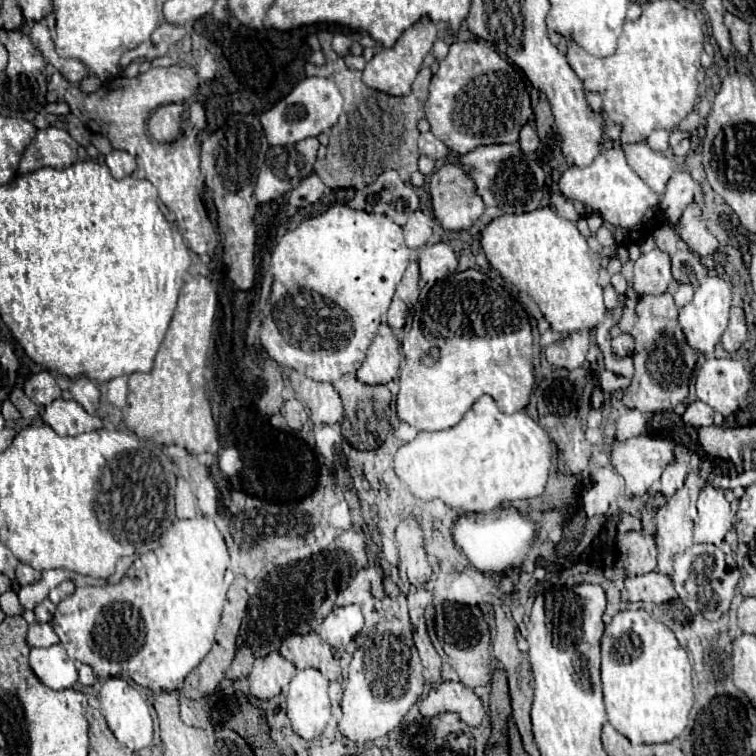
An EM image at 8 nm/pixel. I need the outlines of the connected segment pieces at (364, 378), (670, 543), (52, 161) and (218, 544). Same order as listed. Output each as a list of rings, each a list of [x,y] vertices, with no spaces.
[[[386,322],[380,324],[378,334],[368,346],[366,360],[358,368],[356,378],[364,384],[386,384],[398,376],[400,352],[398,342]]]
[[[690,482],[678,490],[664,508],[656,514],[656,544],[658,544],[658,572],[672,576],[672,558],[686,552],[692,542],[692,518],[690,518]]]
[[[48,126],[38,130],[30,146],[26,148],[20,160],[20,174],[34,172],[38,168],[68,168],[76,160],[78,142],[66,132],[56,126]]]
[[[198,516],[192,520],[176,520],[172,530],[160,538],[160,546],[150,554],[140,556],[140,560],[144,568],[130,566],[118,584],[76,588],[72,596],[56,606],[56,614],[50,624],[54,624],[54,632],[68,656],[92,666],[98,678],[132,678],[138,686],[154,692],[154,700],[162,692],[178,694],[178,716],[184,722],[180,690],[186,674],[192,672],[210,652],[210,646],[214,646],[214,634],[220,624],[226,590],[234,580],[230,556],[224,536],[216,524],[206,516]]]

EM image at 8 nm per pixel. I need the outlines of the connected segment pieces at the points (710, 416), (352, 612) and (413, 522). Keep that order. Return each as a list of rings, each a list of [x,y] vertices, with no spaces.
[[[696,400],[696,402],[688,404],[686,412],[682,414],[682,420],[684,420],[684,424],[696,426],[696,428],[710,426],[710,424],[714,424],[714,410],[708,404]]]
[[[356,604],[352,606],[334,606],[328,618],[320,626],[320,636],[334,648],[346,646],[356,634],[360,634],[364,626],[362,612]]]
[[[406,518],[396,528],[398,552],[400,552],[400,570],[406,572],[410,584],[422,586],[432,576],[432,568],[426,560],[422,528],[416,518]]]

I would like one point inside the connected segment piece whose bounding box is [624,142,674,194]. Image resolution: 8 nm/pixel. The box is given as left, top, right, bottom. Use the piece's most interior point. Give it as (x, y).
(654, 168)

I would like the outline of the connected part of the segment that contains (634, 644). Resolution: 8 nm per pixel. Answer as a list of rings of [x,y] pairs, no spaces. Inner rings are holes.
[[[644,610],[618,612],[612,624],[606,626],[602,636],[602,686],[608,715],[604,724],[612,724],[620,734],[624,734],[632,742],[632,746],[674,744],[680,748],[678,736],[688,724],[688,714],[692,712],[698,694],[697,684],[693,684],[693,681],[698,681],[693,666],[688,660],[686,650],[674,638],[674,632],[662,622],[650,618]]]

